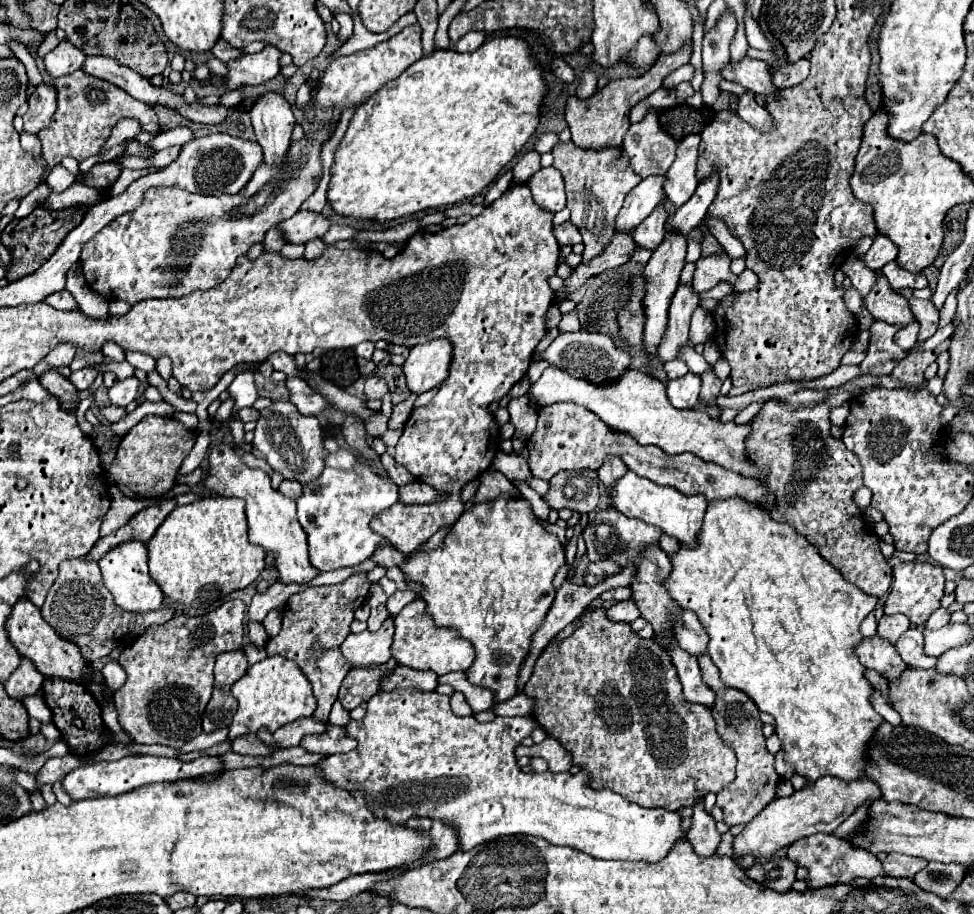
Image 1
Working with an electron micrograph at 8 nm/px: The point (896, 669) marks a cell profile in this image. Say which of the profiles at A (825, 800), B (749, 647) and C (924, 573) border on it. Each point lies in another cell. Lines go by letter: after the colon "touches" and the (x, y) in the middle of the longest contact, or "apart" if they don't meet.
A: apart
B: touches (857, 655)
C: apart

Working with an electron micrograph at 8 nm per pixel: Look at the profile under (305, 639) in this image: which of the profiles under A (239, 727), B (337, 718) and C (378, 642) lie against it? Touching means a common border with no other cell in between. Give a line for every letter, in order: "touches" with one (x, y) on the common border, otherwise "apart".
A: touches (299, 668)
B: touches (330, 710)
C: touches (341, 652)

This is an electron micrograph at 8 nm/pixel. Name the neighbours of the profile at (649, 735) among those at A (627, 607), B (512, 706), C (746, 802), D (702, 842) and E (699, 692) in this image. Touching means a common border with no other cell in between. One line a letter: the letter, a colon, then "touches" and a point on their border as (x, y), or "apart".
A: touches (615, 620)
B: touches (532, 699)
C: touches (727, 746)
D: touches (695, 800)
E: touches (680, 683)

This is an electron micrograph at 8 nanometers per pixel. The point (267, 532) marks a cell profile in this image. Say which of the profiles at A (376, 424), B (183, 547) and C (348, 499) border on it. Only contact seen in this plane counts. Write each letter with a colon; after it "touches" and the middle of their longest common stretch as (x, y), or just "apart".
A: apart
B: touches (246, 520)
C: touches (306, 537)

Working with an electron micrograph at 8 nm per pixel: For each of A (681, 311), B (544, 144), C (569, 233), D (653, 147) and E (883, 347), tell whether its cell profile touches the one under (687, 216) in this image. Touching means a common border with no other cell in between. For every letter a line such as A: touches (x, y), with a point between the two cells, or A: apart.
A: apart
B: apart
C: apart
D: apart
E: apart

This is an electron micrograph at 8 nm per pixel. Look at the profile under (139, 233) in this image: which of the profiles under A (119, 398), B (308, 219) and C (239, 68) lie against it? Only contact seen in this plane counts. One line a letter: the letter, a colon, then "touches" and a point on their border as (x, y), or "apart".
A: apart
B: touches (289, 217)
C: apart

